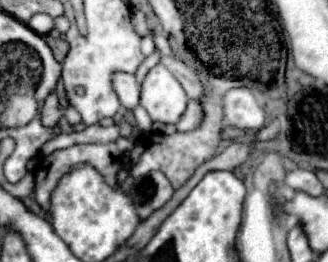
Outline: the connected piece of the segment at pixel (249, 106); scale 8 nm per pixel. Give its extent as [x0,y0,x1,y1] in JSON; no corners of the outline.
[224,88,266,130]

